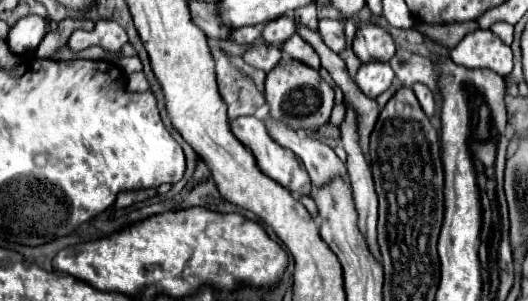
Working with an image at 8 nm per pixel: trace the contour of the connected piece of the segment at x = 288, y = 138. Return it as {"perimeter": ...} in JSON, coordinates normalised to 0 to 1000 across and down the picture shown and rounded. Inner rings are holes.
{"perimeter":[[[508,395],[504,422],[519,468],[527,468],[534,488],[557,502],[557,515],[580,548],[580,568],[583,568],[595,621],[606,628],[614,608],[636,595],[636,588],[659,595],[655,548],[606,462],[572,455],[564,435],[542,429],[542,415],[534,415],[530,402],[519,402],[519,395]]]}

